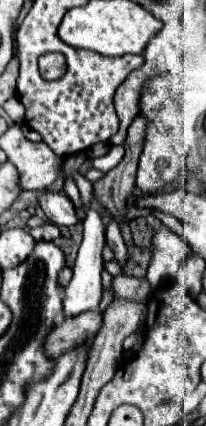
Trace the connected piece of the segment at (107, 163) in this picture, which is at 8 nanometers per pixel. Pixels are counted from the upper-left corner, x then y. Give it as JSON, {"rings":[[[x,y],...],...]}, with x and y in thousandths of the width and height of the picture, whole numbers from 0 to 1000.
{"rings":[[[544,345],[524,364],[505,369],[437,369],[437,383],[456,397],[495,401],[495,406],[524,406],[534,397],[553,397],[602,369],[602,345]]]}

